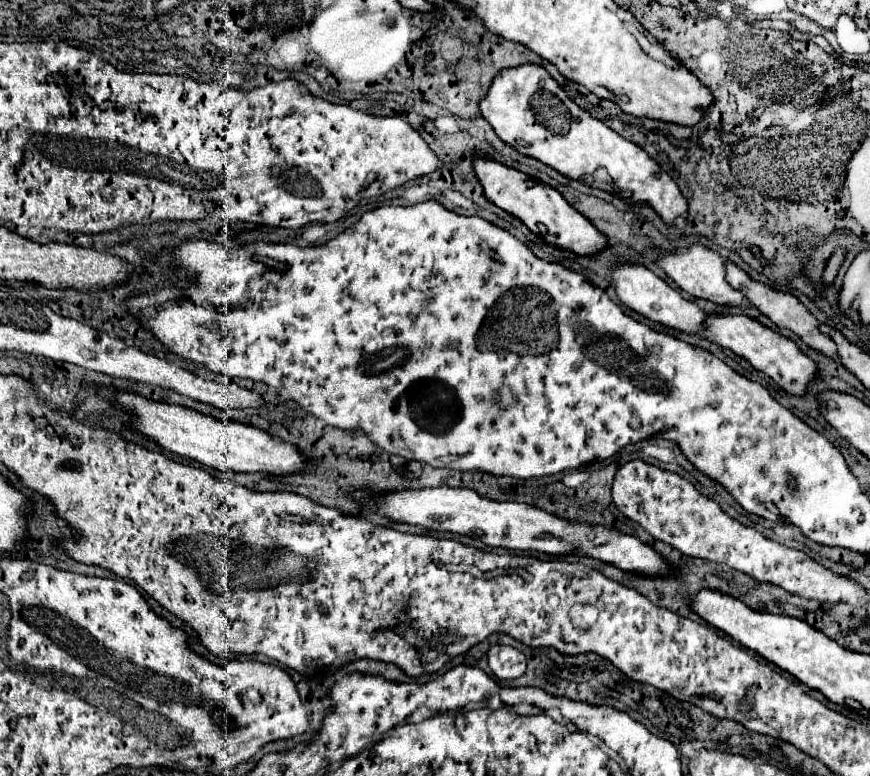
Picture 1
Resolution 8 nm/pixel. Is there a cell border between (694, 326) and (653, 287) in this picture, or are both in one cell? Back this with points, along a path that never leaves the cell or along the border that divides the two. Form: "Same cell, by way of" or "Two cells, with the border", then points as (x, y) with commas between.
Same cell, by way of (673, 303)

